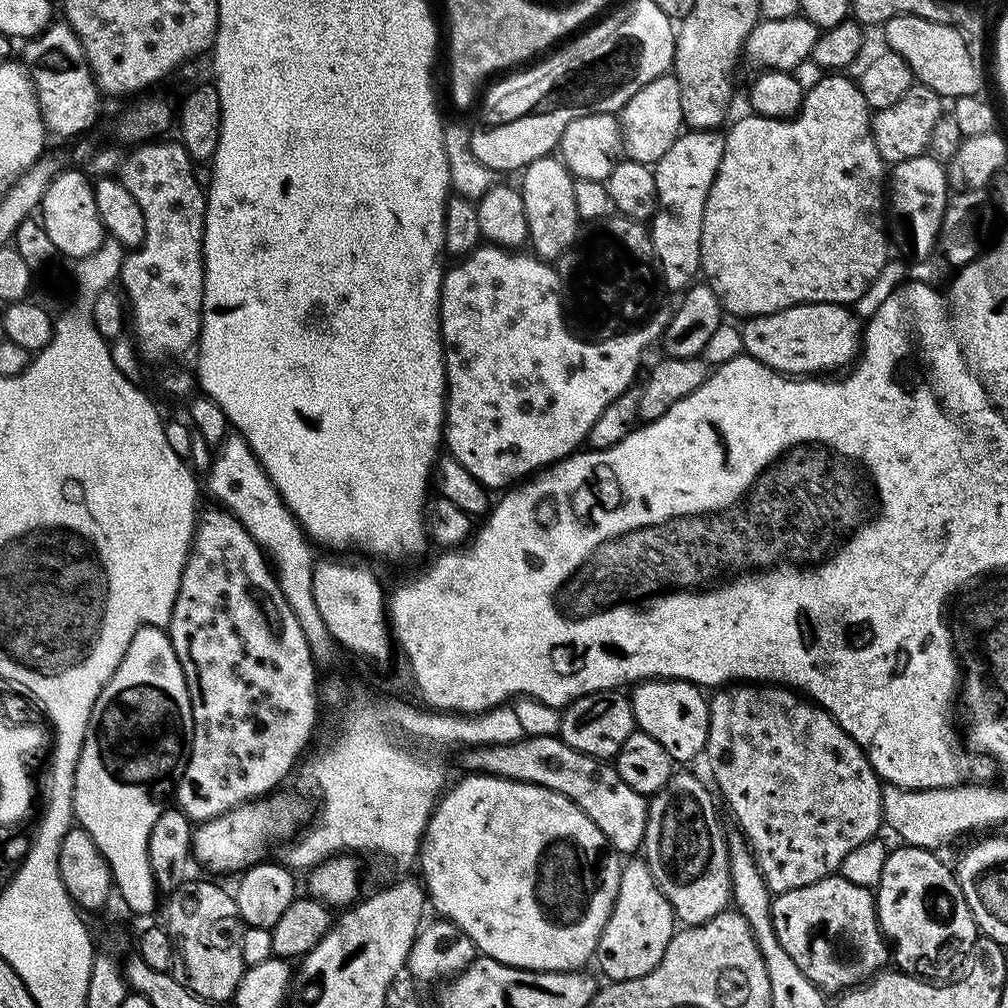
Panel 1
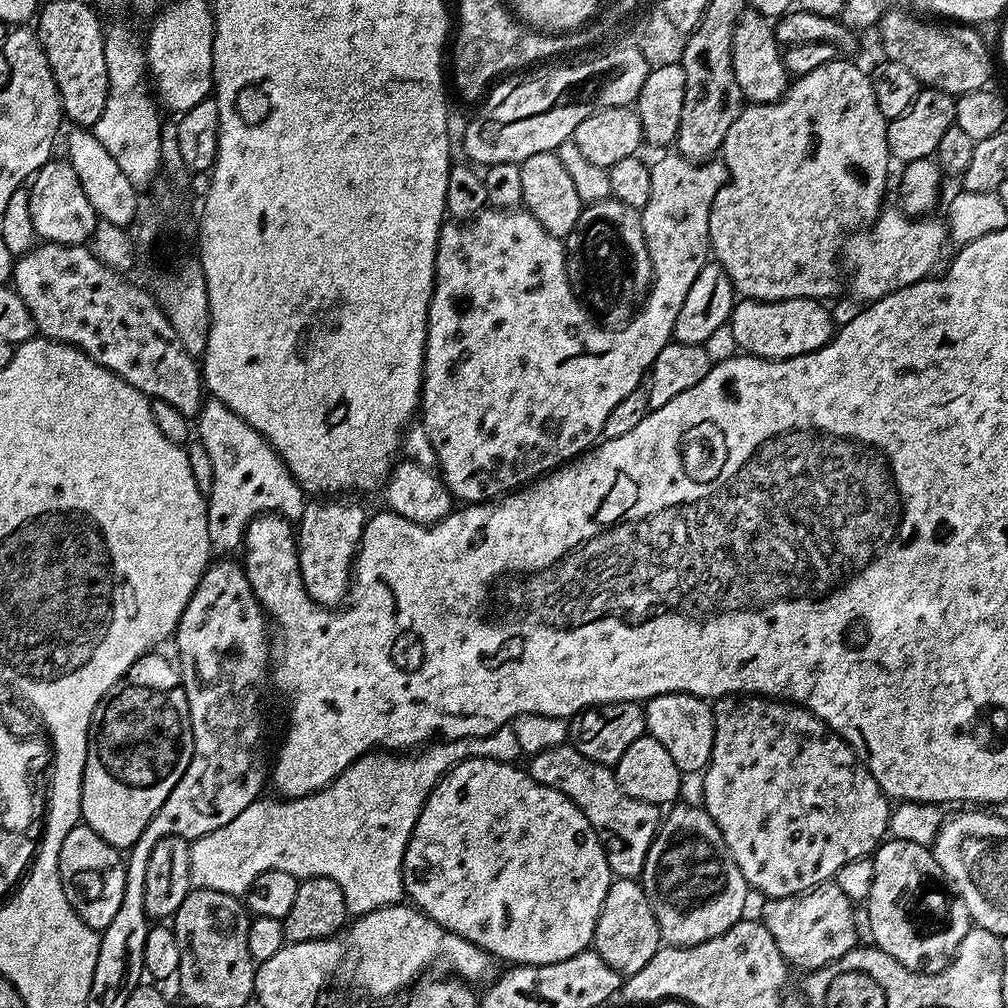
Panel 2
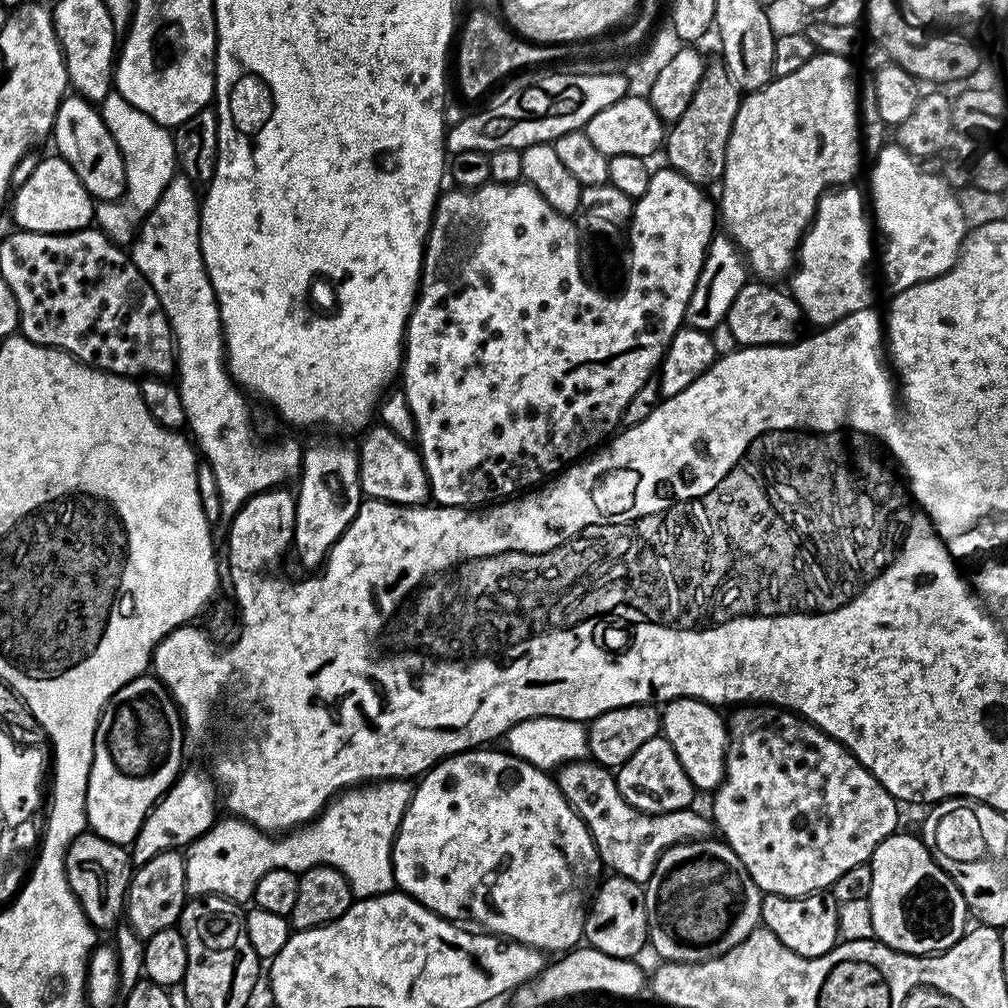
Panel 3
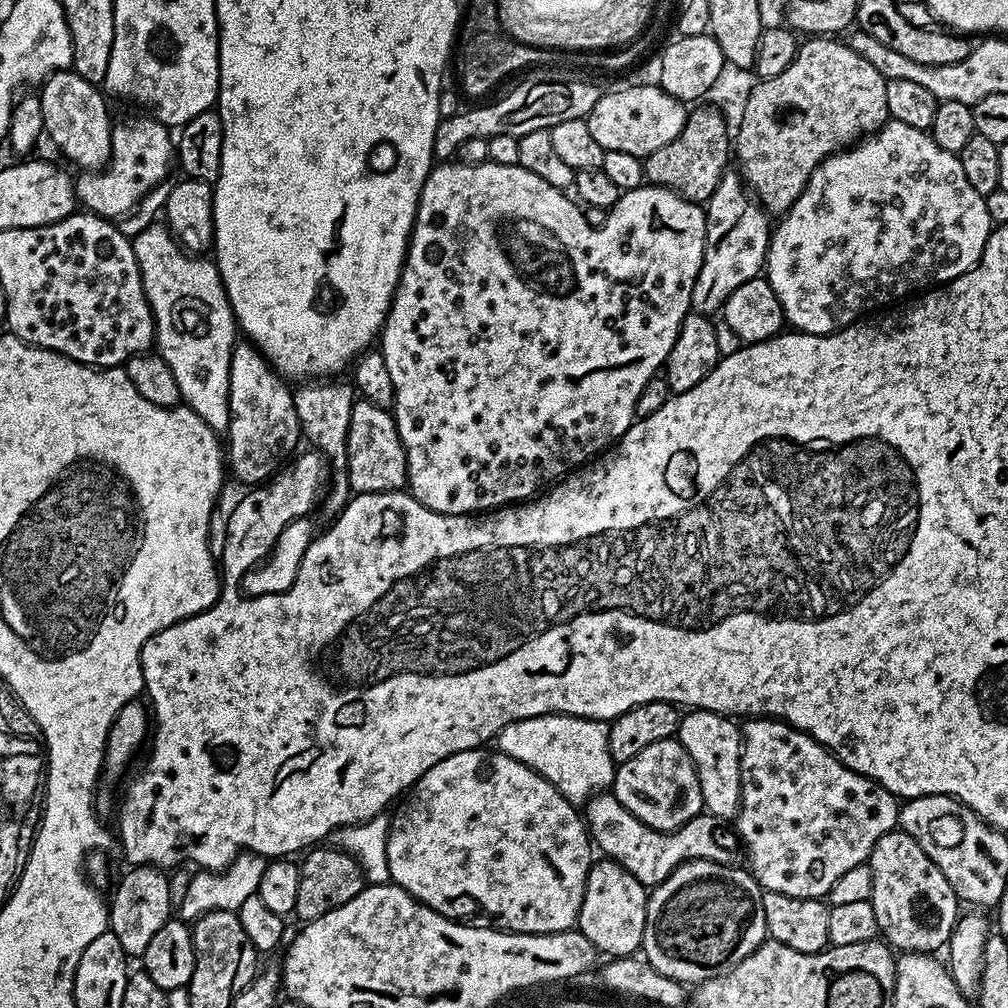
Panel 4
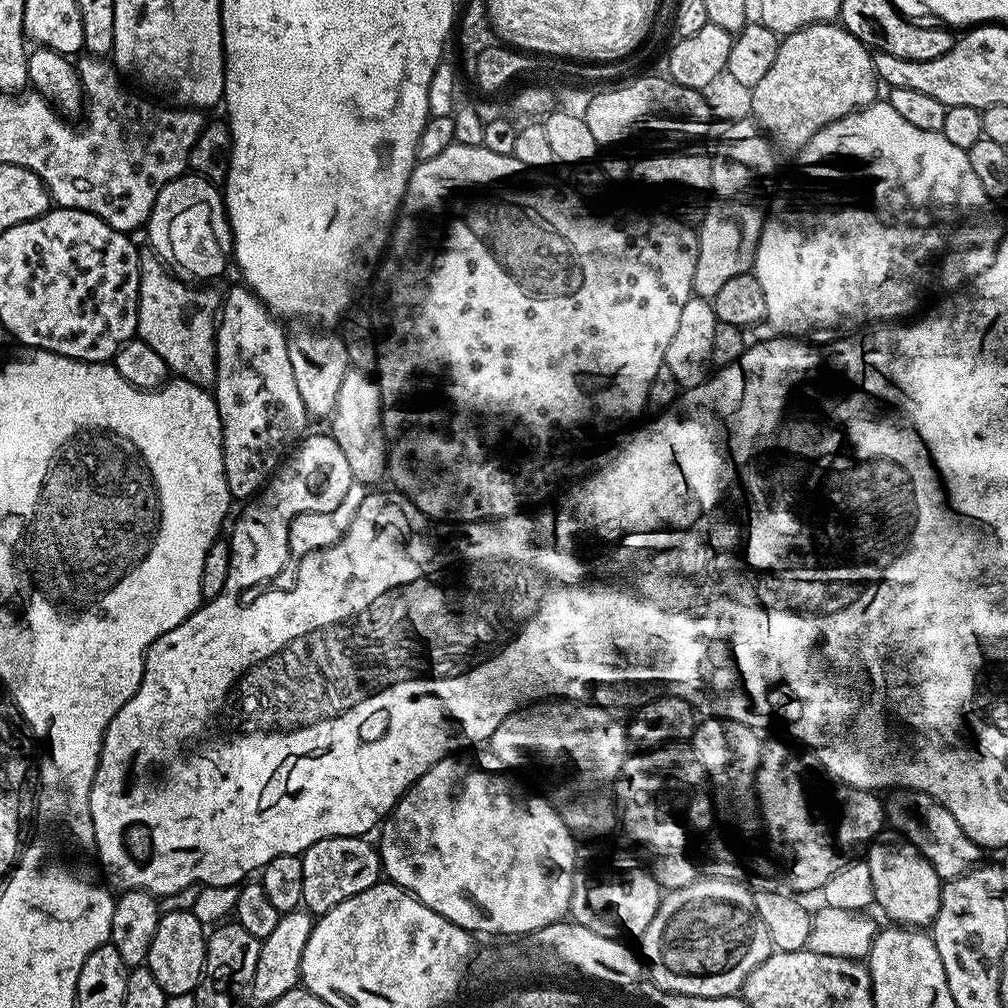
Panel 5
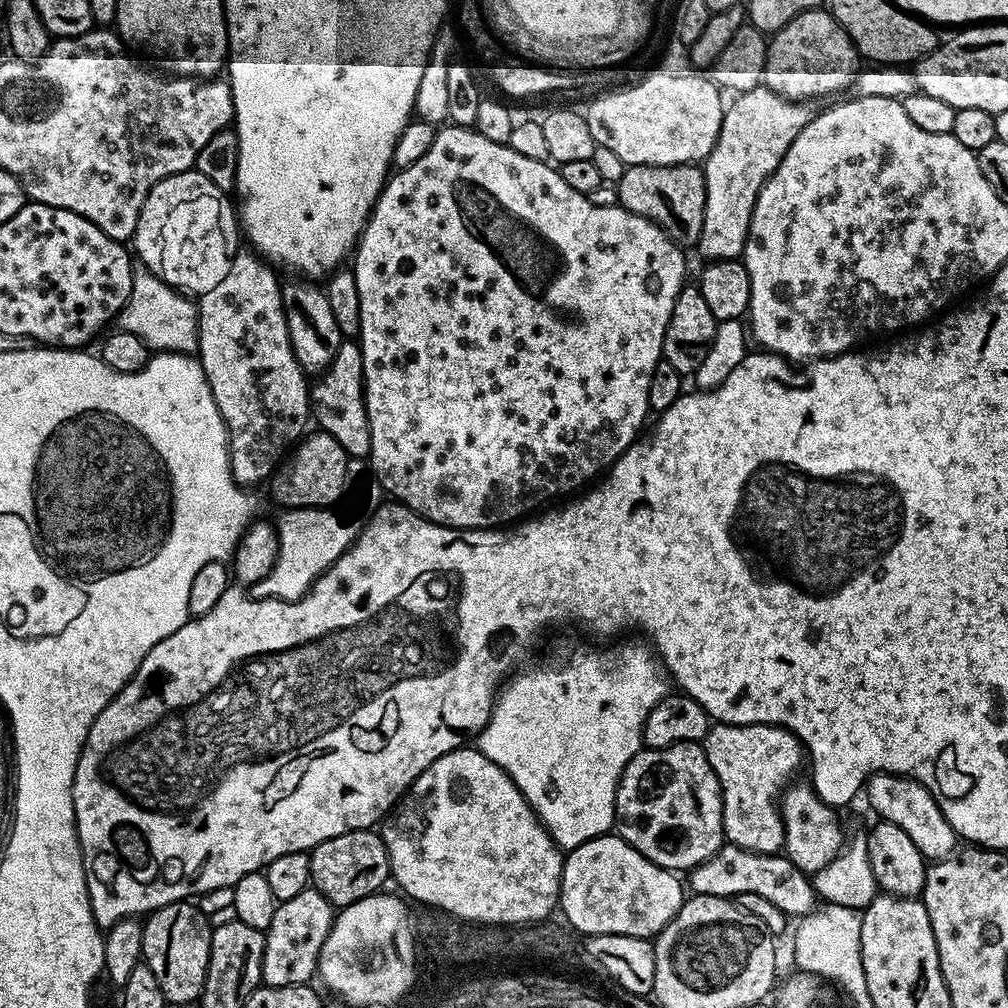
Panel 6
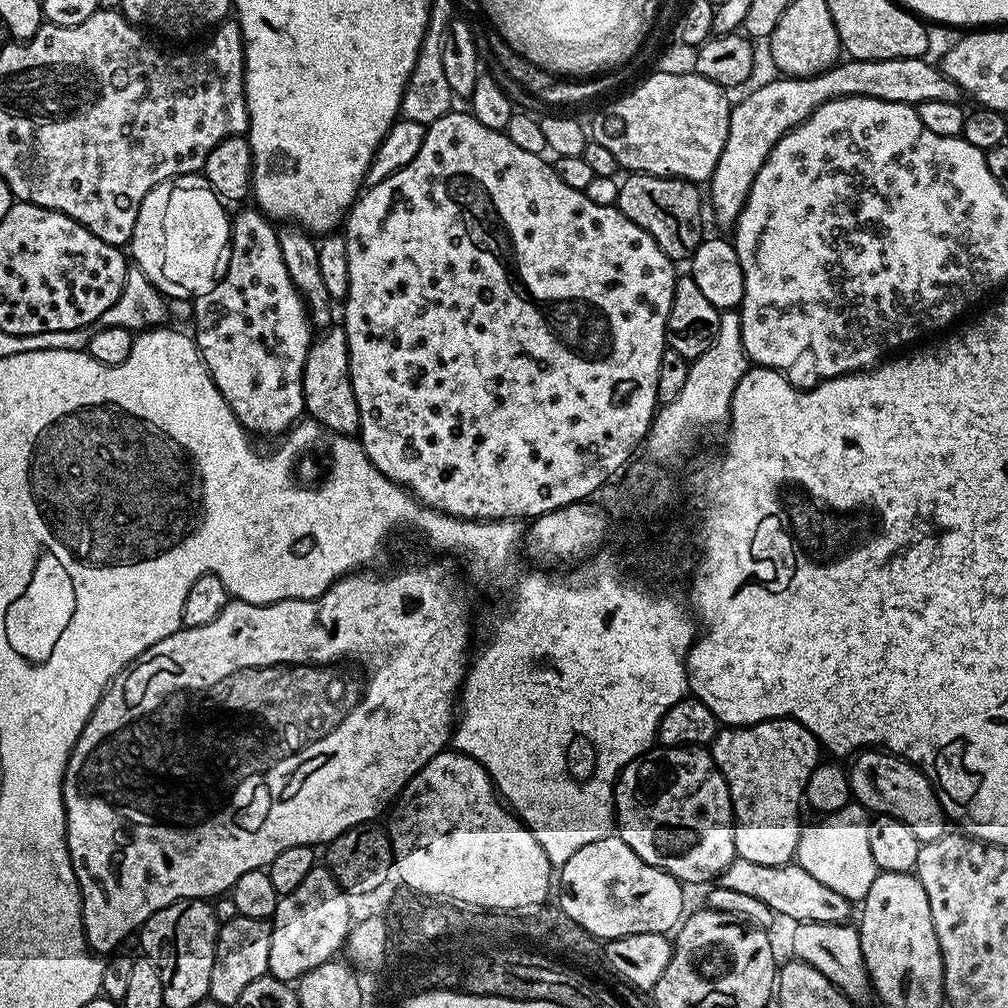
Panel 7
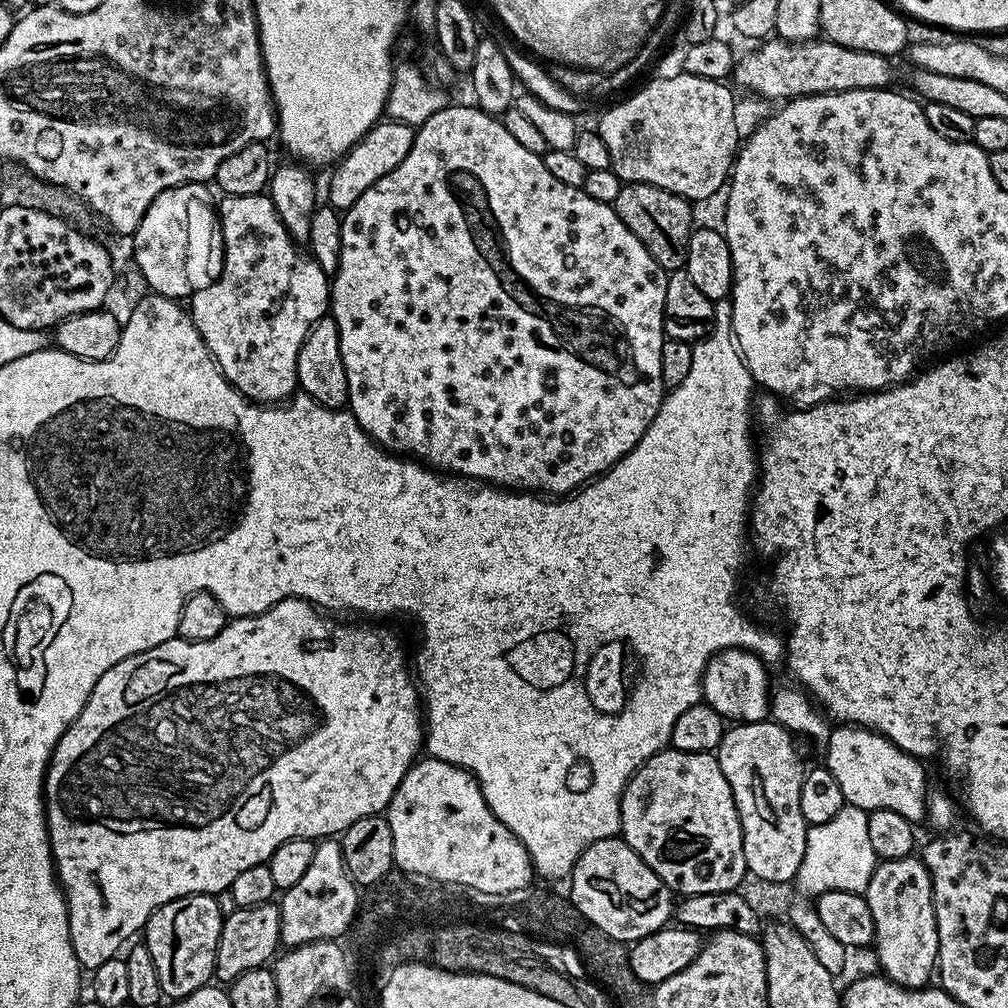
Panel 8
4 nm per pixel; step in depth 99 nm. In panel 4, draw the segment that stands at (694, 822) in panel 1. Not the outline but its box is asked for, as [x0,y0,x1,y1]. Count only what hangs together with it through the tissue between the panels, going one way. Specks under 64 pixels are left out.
[643,860,768,986]

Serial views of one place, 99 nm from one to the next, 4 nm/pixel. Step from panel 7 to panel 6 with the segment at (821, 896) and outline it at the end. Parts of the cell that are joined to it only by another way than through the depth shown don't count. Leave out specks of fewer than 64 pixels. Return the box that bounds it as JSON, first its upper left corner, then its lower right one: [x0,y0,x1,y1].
[690,843,818,918]

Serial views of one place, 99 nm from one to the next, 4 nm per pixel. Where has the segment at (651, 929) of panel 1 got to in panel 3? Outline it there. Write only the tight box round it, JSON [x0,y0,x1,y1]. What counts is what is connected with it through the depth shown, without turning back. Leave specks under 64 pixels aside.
[584,874,648,959]

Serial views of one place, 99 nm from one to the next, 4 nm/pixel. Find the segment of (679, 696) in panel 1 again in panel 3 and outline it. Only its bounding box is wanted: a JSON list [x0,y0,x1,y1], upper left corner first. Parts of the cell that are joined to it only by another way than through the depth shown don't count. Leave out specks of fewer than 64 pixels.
[660,696,728,793]

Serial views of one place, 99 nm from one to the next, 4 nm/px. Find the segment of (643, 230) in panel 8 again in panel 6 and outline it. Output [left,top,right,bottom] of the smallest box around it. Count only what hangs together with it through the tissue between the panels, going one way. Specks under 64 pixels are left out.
[615,164,706,250]

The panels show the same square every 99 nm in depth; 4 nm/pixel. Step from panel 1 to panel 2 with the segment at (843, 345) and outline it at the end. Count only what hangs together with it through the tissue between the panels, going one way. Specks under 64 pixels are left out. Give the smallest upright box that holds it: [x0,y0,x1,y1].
[730,298,834,360]

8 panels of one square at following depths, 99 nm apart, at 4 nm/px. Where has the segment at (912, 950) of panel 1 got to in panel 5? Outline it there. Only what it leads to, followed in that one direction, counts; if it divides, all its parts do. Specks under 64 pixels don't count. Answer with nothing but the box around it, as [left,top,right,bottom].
[866,838,942,930]

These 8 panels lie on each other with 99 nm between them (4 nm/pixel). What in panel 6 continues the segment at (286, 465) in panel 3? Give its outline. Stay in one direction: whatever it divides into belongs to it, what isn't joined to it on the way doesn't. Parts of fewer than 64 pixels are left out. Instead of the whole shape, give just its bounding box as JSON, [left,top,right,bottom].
[118,267,200,353]

